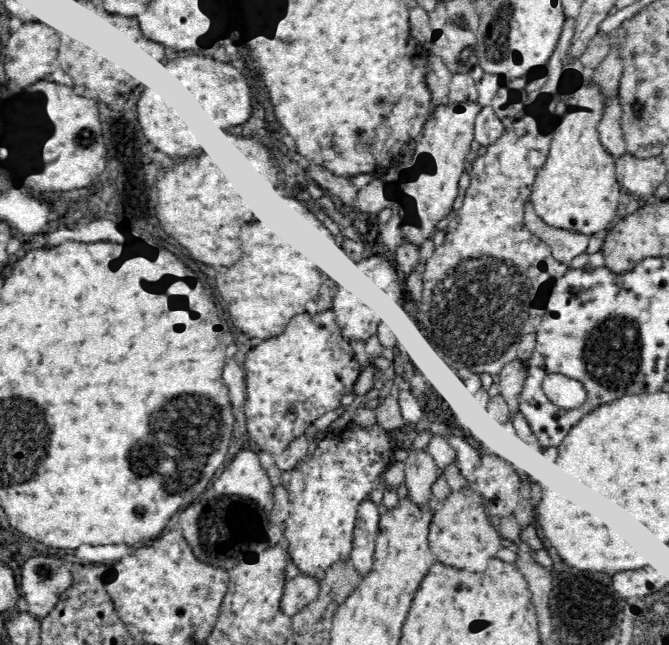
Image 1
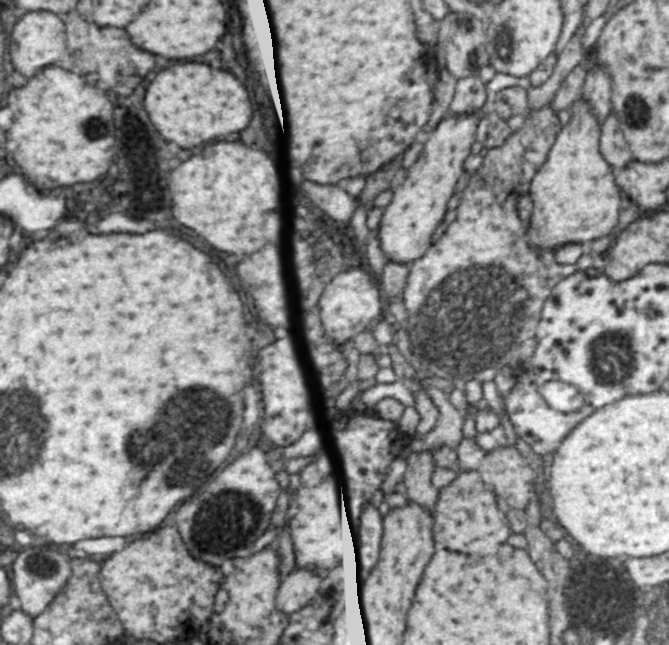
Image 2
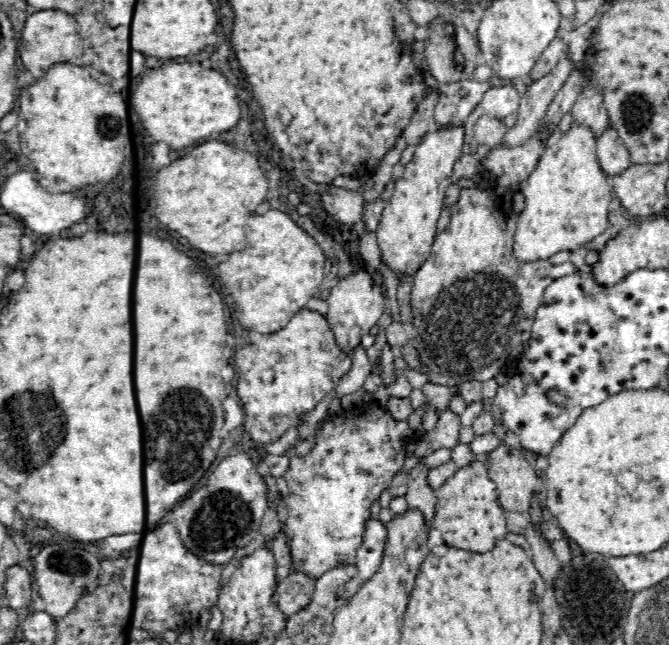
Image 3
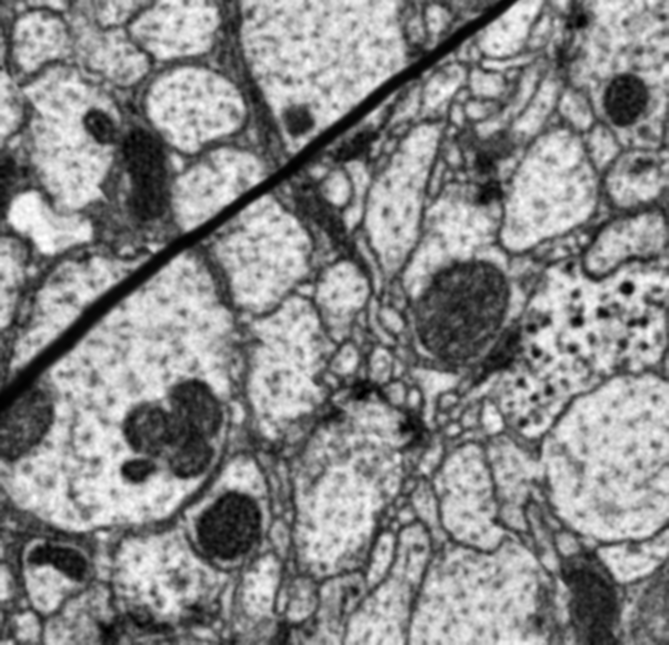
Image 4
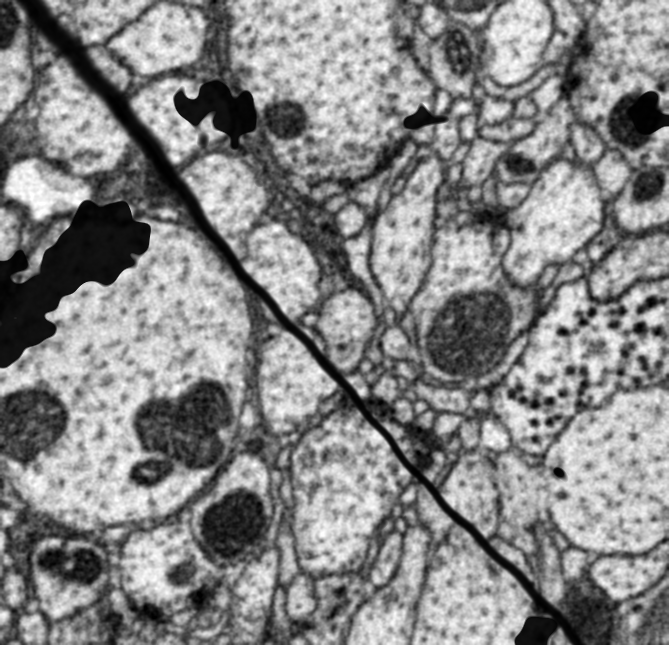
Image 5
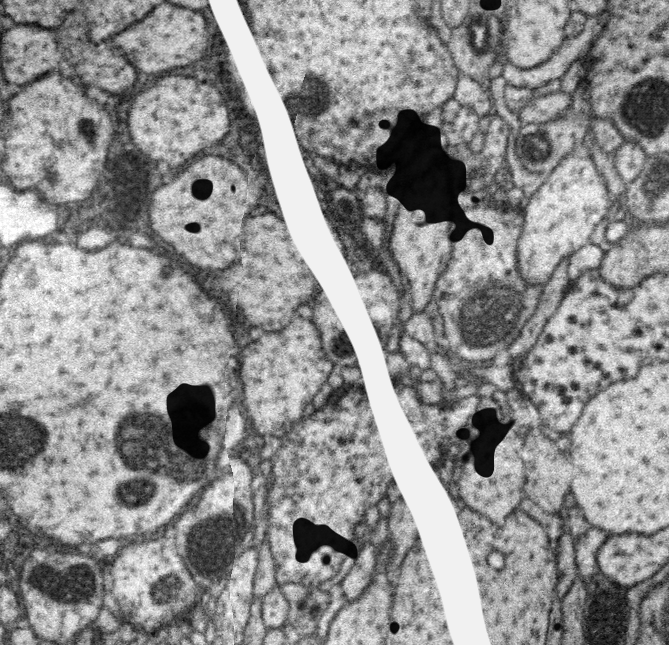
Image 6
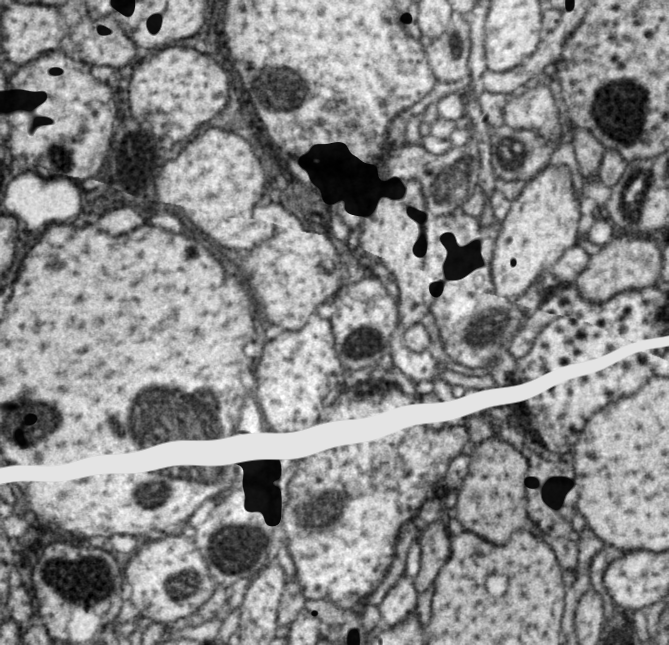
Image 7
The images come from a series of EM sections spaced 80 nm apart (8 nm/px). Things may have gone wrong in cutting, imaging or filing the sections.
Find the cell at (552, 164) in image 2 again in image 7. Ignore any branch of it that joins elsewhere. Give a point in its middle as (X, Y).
(542, 223)

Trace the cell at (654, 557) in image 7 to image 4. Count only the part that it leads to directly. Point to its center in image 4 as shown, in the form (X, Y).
(627, 563)

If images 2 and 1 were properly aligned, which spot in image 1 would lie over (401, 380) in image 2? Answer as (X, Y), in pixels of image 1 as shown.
(403, 387)

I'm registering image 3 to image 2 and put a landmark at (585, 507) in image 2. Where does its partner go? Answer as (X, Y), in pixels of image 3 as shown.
(577, 508)

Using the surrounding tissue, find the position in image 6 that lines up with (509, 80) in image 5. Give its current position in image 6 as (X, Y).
(528, 62)

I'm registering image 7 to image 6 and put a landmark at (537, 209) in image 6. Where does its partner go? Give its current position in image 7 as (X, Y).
(515, 211)

